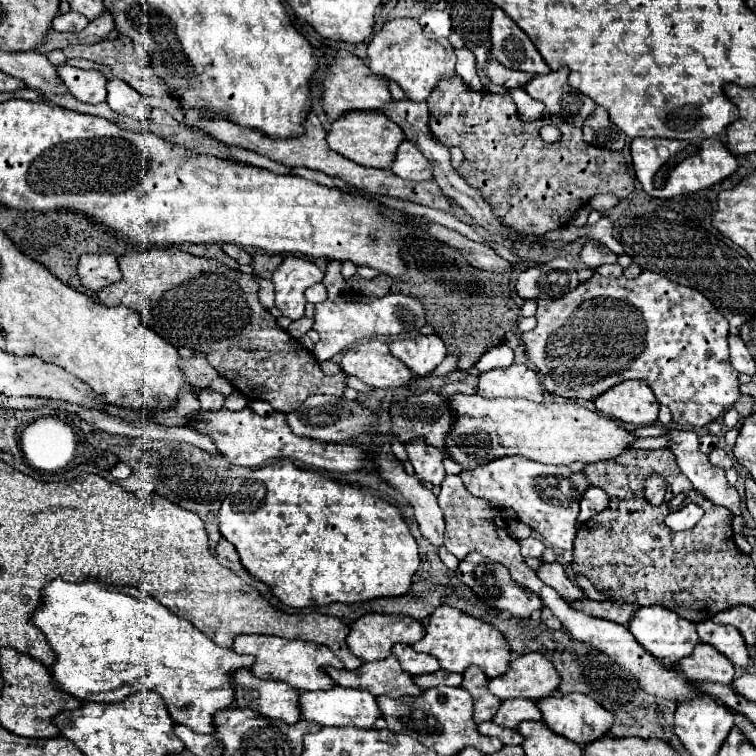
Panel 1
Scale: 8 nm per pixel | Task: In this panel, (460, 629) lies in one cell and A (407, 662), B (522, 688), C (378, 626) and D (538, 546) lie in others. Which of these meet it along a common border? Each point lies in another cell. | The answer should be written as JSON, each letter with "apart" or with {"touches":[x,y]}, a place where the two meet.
{"A":{"touches":[427,653]},"B":{"touches":[502,673]},"C":{"touches":[422,637]},"D":"apart"}

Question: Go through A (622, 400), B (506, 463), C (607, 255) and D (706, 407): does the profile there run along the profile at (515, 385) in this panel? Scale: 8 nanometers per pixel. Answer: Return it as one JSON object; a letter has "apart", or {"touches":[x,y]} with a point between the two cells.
{"A":"apart","B":"apart","C":"apart","D":{"touches":[538,375]}}

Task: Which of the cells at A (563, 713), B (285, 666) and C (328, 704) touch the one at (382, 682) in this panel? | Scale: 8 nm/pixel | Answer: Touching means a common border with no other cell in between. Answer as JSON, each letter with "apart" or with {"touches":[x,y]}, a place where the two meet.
{"A":"apart","B":{"touches":[332,679]},"C":{"touches":[357,688]}}

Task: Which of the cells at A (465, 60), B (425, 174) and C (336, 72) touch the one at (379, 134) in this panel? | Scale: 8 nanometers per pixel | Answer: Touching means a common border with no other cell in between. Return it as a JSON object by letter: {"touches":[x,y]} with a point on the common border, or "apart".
{"A":"apart","B":{"touches":[395,154]},"C":{"touches":[356,110]}}

